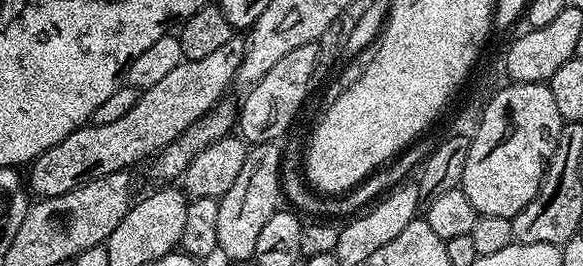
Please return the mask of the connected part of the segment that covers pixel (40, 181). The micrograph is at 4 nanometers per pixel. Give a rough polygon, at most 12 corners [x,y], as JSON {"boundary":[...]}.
{"boundary":[[246,43],[186,59],[108,125],[29,164],[51,199],[130,171],[235,86]]}

